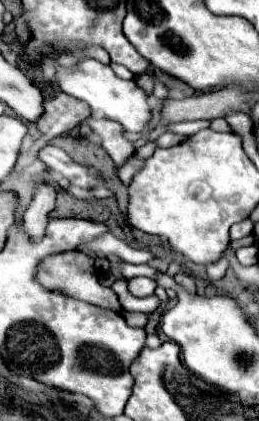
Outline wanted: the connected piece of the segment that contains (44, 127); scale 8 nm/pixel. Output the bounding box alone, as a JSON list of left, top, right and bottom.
[36,93,90,145]

